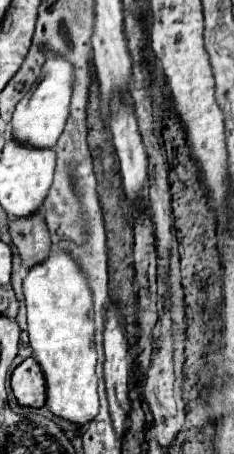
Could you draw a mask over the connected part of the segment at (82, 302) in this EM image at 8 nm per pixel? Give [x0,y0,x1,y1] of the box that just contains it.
[22,251,98,425]

